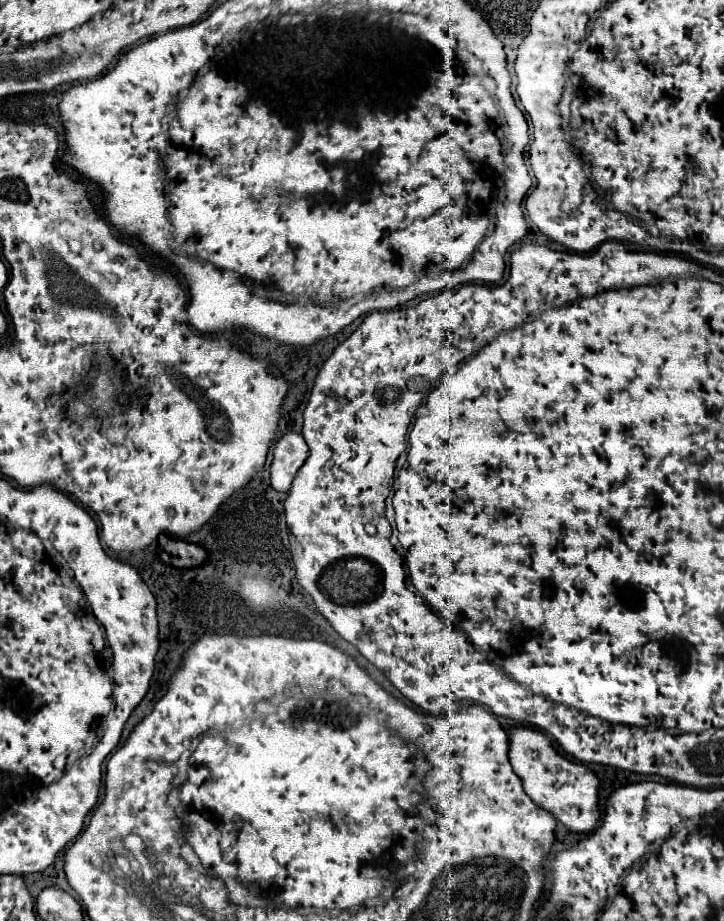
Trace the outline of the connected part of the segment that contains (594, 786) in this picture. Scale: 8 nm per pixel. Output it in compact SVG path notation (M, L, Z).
M514 728L510 736L510 762L524 784L524 792L572 832L588 834L596 828L598 812L598 778L586 766L558 756L542 732L532 728Z

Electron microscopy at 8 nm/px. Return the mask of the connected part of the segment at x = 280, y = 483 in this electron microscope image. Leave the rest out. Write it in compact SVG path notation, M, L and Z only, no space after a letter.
M288 432L274 444L274 456L270 464L270 484L274 490L288 492L300 466L306 462L308 444L302 434Z

